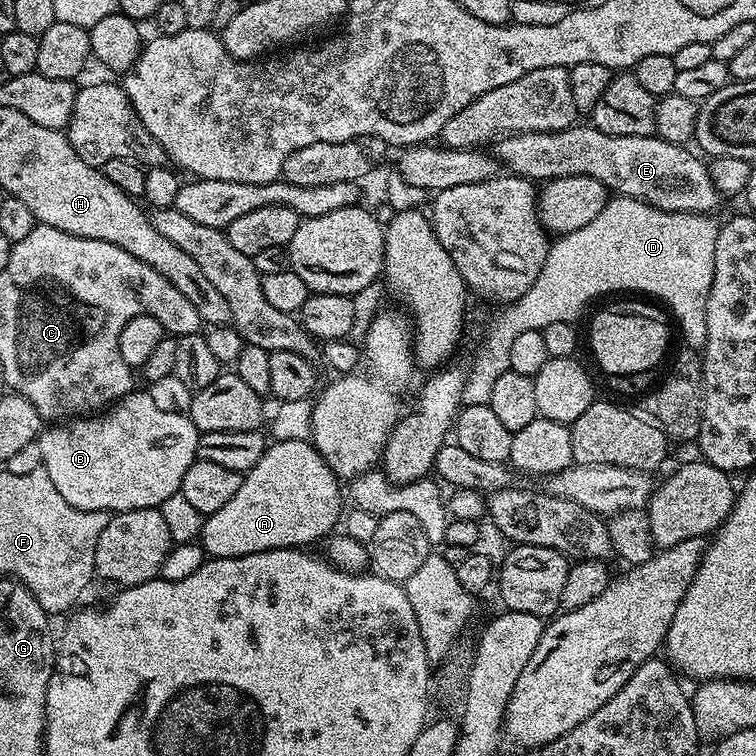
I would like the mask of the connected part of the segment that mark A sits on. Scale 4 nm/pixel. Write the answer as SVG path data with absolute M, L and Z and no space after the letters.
M278 440L269 443L262 458L258 458L258 462L250 471L243 473L243 478L242 486L238 486L234 498L230 498L230 502L226 502L222 510L207 516L201 526L198 540L209 557L221 560L242 558L246 554L258 554L279 548L303 549L305 546L312 546L308 544L314 543L315 540L323 541L333 531L331 528L341 523L341 481L334 474L334 470L330 470L319 450L309 441Z

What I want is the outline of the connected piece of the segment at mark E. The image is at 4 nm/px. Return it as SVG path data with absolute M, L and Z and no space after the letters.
M573 126L562 130L561 132L514 132L510 136L502 136L494 144L494 155L501 165L504 164L509 173L514 176L523 176L524 179L533 182L547 182L557 180L558 178L566 178L567 176L585 176L586 178L598 178L598 182L605 184L613 193L621 196L629 196L635 200L646 202L655 208L661 208L667 212L702 212L705 214L715 213L715 208L722 203L720 192L714 186L714 182L708 173L708 164L695 151L687 152L689 149L683 144L675 144L674 142L666 142L661 136L655 134L650 136L615 136L614 134L602 134L602 130L591 126Z

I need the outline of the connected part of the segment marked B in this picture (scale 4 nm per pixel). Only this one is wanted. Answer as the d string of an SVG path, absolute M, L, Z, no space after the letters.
M133 390L99 414L88 414L67 422L45 427L39 437L42 467L50 474L54 490L78 510L95 512L129 512L139 508L160 508L171 495L179 493L186 470L196 461L200 433L183 411L167 412L156 405L152 396Z

